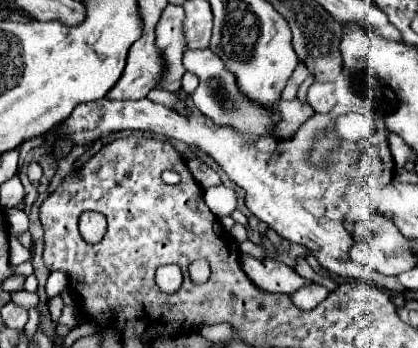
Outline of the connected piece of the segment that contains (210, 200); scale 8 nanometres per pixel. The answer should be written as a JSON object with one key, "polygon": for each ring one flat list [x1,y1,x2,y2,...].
{"polygon":[[217,185,217,187,209,187,205,189,205,205,221,219,225,215,231,215,237,207,237,197,235,191,225,187,225,185]]}

